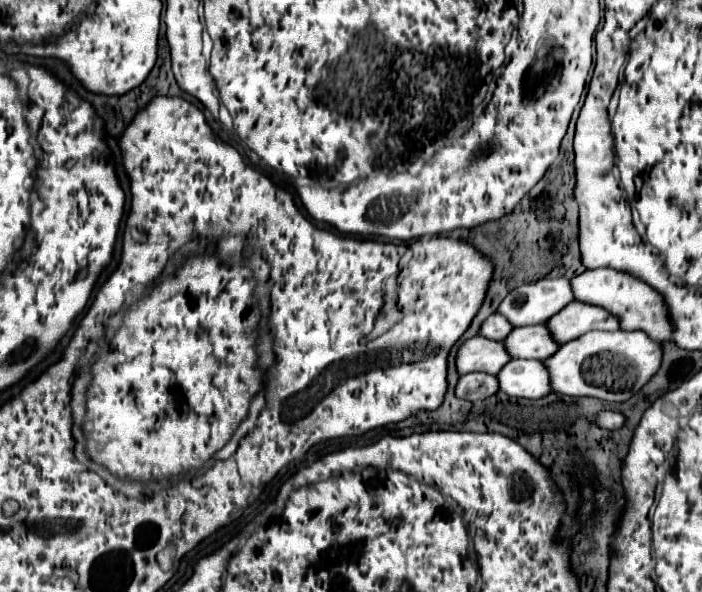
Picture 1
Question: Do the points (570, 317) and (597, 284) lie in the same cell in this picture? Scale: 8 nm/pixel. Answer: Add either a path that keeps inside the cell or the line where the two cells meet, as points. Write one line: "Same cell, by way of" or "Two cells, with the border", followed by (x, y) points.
Two cells, with the border (574, 299), (585, 304), (604, 308), (618, 320), (619, 329)

